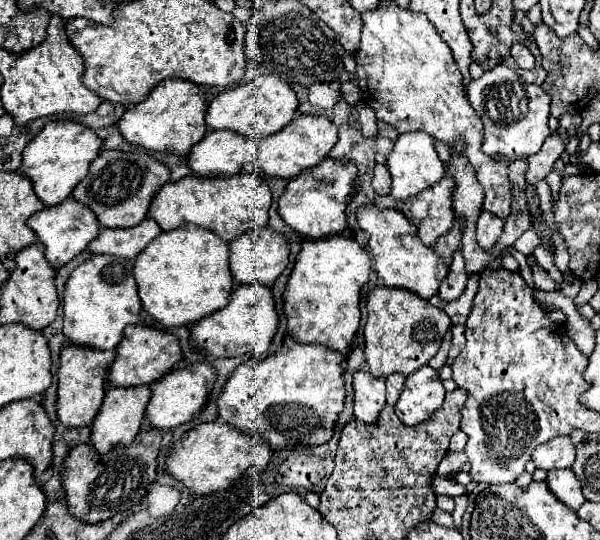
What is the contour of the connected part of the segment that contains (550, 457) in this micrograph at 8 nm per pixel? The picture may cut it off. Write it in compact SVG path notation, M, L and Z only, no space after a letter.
M569 436L553 438L545 444L541 444L533 452L533 464L535 468L553 470L553 468L571 468L575 462L575 446Z

